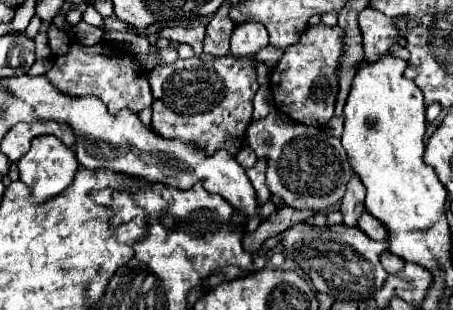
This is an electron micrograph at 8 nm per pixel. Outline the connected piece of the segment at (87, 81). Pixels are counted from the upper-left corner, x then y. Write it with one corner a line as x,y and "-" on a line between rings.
107,41
93,47
83,47
79,43
73,43
65,57
55,57
53,67
47,71
47,77
59,91
71,97
83,97
83,95
99,97
111,109
111,113
117,113
119,109
131,109
139,113
141,109
151,107
153,103
147,71
143,71
141,63
133,55
119,51
119,47

